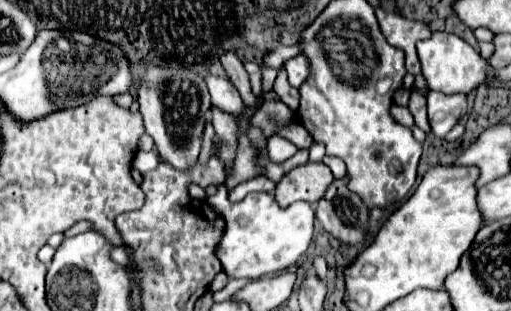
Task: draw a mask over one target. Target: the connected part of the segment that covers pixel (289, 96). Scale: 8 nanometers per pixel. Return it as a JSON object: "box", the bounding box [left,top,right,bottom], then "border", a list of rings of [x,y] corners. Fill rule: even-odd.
{"box":[273,68,299,110],"border":[[[279,68],[279,76],[275,80],[273,90],[275,90],[275,94],[279,96],[281,102],[285,102],[291,110],[297,110],[297,106],[299,106],[299,90],[293,88],[293,86],[289,86],[287,74],[285,74],[283,68]]]}

